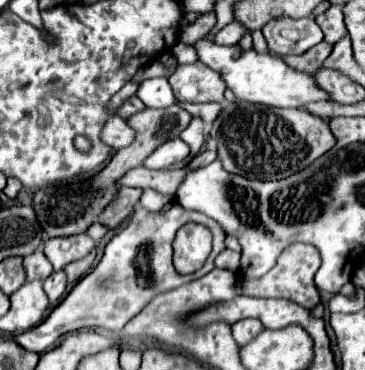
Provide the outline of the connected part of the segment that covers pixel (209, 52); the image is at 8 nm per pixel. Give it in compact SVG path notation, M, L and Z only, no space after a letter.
M199 39L195 43L195 49L199 55L199 61L205 63L207 67L215 69L223 77L227 89L231 89L239 101L259 103L259 105L267 105L267 107L301 107L311 101L327 99L327 93L317 87L317 83L311 75L295 71L277 55L257 53L253 49L243 51L239 45L223 47L223 45L215 45L211 41L203 41L203 39Z

